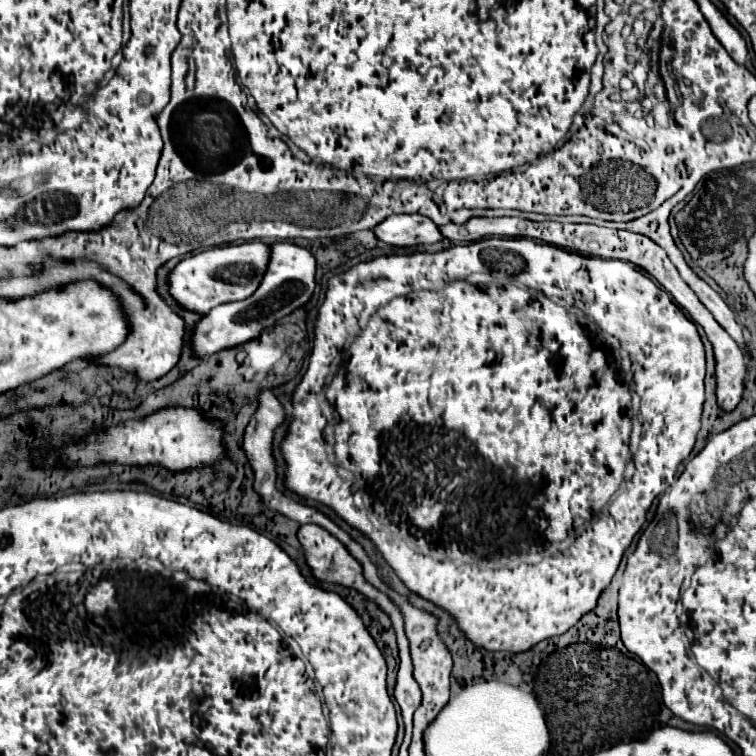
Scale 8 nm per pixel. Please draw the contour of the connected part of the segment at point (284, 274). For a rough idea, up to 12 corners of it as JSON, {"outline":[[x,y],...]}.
{"outline":[[270,244],[246,300],[212,308],[192,328],[202,360],[258,338],[314,292],[316,260]]}

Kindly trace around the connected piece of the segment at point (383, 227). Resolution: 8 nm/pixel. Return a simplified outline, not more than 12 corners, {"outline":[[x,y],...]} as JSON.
{"outline":[[422,214],[388,216],[374,234],[390,246],[434,244],[438,226]]}

